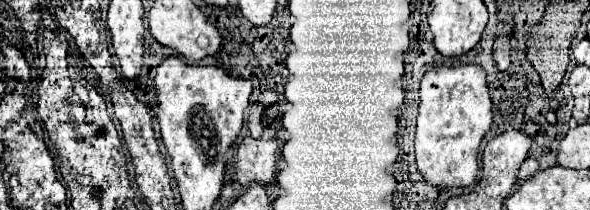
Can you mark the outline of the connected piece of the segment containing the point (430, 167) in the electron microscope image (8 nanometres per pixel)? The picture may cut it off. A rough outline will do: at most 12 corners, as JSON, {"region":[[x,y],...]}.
{"region":[[476,64],[420,82],[416,166],[430,186],[464,188],[492,126]]}

